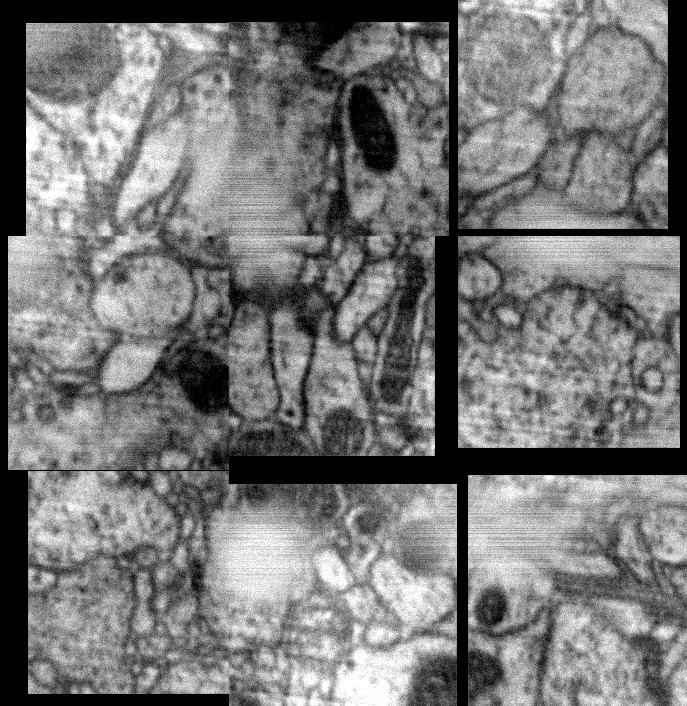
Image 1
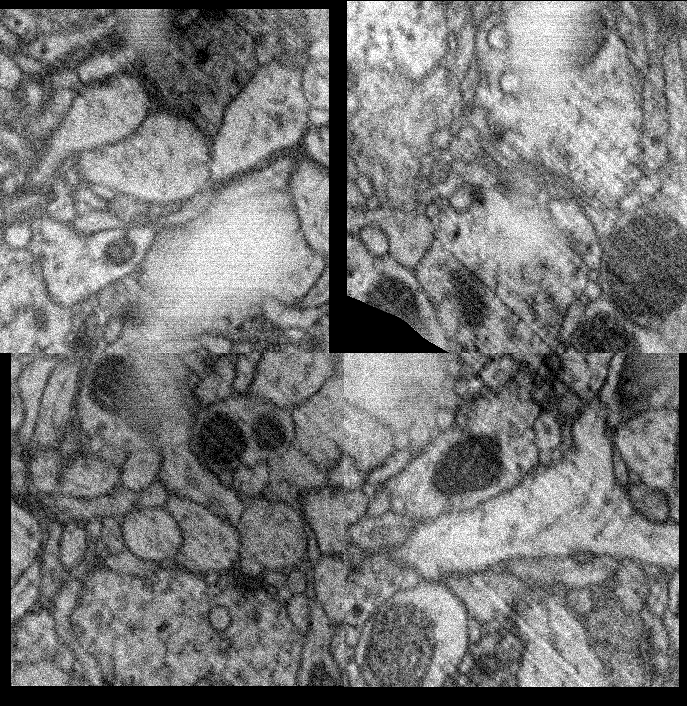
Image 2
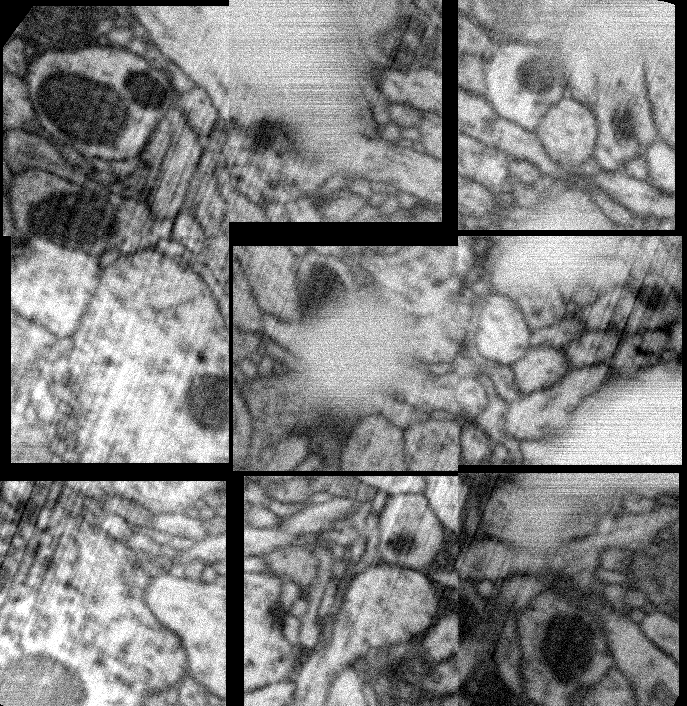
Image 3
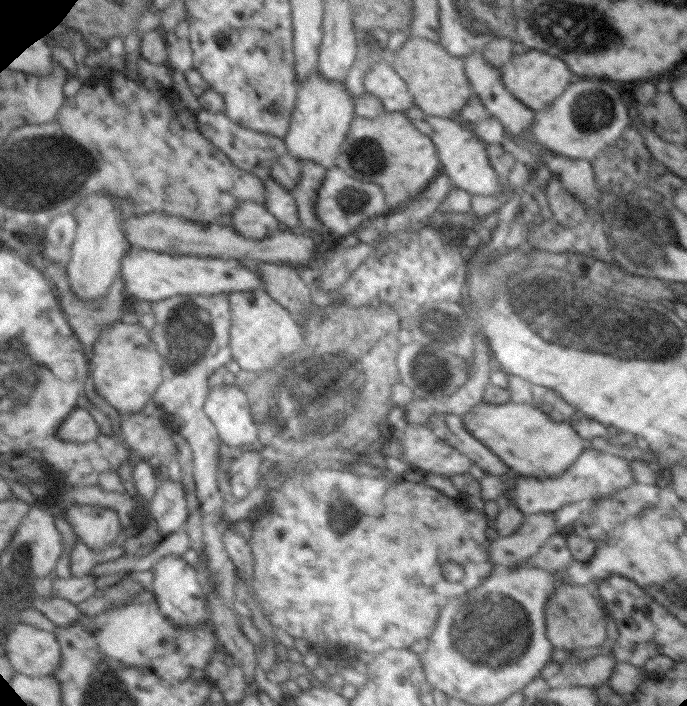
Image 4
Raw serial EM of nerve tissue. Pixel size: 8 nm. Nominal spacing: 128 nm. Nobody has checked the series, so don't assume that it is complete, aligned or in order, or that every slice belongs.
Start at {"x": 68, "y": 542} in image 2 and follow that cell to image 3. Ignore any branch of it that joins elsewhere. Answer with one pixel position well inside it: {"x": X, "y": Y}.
{"x": 468, "y": 392}

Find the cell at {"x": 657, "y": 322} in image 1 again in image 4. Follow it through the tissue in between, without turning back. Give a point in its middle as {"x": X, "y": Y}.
{"x": 538, "y": 79}

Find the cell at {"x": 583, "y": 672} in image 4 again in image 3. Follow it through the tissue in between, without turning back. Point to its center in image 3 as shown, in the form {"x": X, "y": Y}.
{"x": 23, "y": 150}

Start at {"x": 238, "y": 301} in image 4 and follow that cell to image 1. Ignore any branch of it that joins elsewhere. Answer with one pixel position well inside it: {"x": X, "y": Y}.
{"x": 250, "y": 388}

